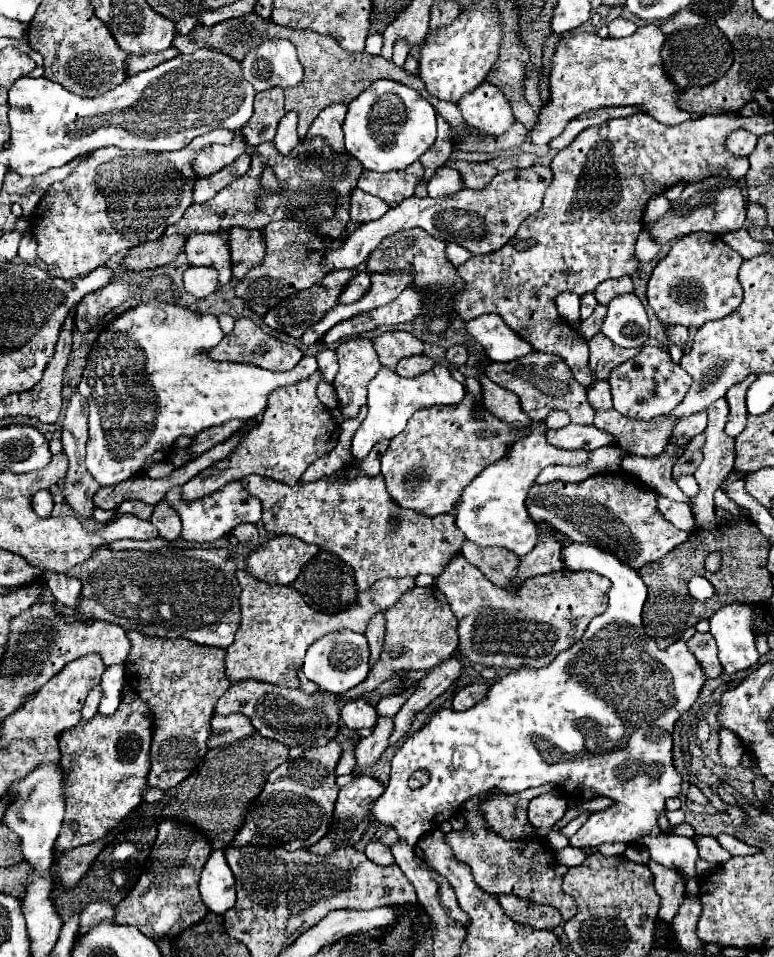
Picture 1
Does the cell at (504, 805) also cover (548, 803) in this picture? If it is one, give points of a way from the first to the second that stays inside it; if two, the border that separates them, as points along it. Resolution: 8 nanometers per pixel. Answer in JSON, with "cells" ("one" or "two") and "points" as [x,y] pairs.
{"cells":"two","points":[[537,835],[537,830],[533,829],[528,820],[530,800],[540,796],[540,794],[560,791]]}

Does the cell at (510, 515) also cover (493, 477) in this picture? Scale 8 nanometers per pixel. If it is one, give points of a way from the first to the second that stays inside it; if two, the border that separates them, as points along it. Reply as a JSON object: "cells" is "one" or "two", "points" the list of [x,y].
{"cells":"one","points":[[504,502]]}

